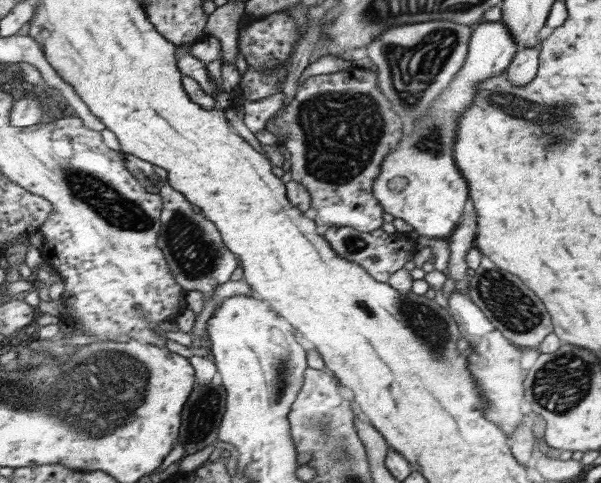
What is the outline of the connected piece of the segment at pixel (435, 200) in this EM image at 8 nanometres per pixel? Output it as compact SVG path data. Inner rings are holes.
M501 20L499 22L484 21L473 31L470 40L468 58L464 68L456 76L450 86L441 93L438 103L421 120L416 122L412 132L405 131L400 145L389 154L382 164L381 174L376 178L374 195L381 201L384 210L393 217L401 218L419 234L420 240L448 239L456 231L465 212L465 204L470 197L468 180L465 180L459 164L456 163L455 148L456 134L464 112L475 103L476 94L480 91L480 84L485 79L505 74L512 66L521 46L512 35L509 27Z

